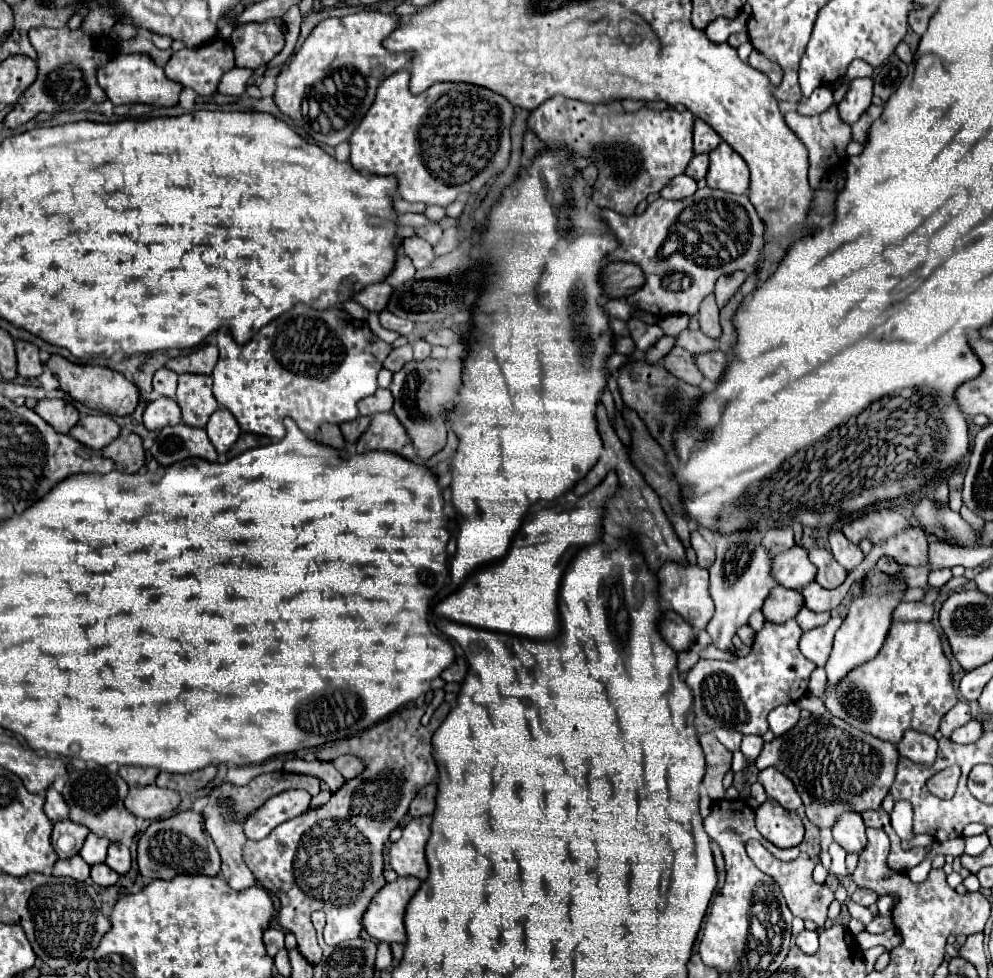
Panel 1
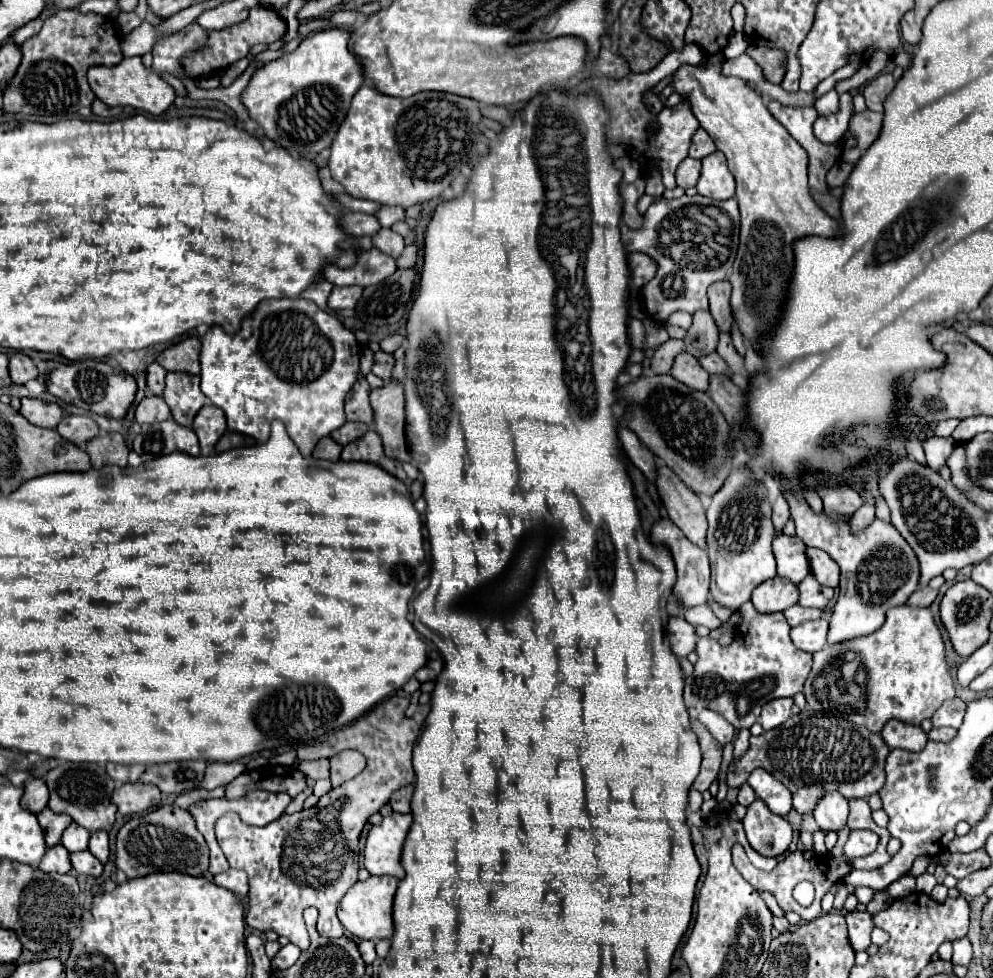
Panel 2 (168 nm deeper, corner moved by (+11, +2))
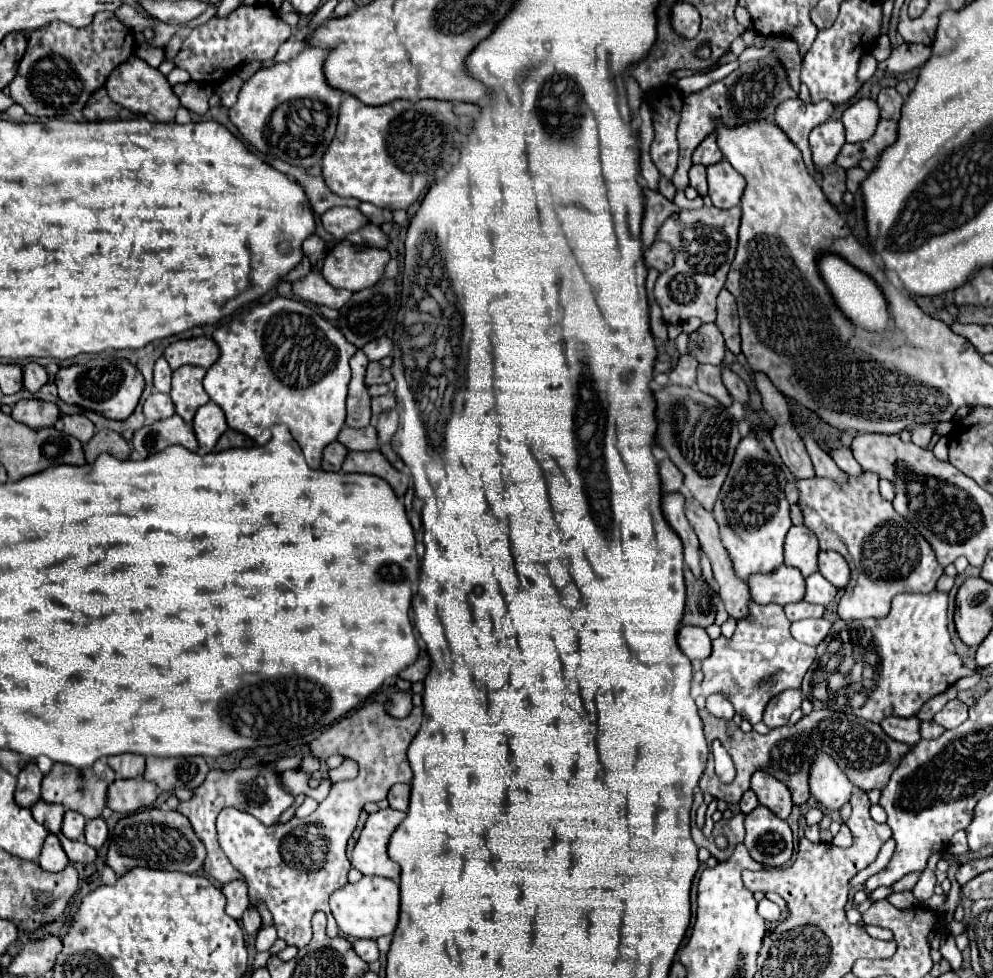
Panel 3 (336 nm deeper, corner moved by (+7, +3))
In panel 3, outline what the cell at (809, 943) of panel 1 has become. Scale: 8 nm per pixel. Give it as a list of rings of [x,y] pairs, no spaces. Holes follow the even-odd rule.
[[[761,899],[761,901],[757,903],[757,909],[759,909],[759,915],[761,915],[765,921],[769,921],[769,923],[779,921],[779,917],[781,917],[781,909],[779,909],[775,903],[771,903],[769,899]]]

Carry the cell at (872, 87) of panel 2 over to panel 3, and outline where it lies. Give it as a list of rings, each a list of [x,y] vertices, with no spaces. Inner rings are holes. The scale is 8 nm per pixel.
[[[887,87],[879,93],[877,97],[877,105],[881,109],[881,117],[883,119],[893,119],[893,121],[899,121],[901,117],[901,107],[903,107],[903,97],[893,89],[893,87]]]

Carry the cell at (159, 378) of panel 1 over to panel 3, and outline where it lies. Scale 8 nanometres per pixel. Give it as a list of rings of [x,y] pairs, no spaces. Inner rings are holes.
[[[159,357],[157,363],[155,363],[155,387],[157,391],[161,393],[169,393],[171,389],[171,367],[169,363],[165,361],[165,357]]]

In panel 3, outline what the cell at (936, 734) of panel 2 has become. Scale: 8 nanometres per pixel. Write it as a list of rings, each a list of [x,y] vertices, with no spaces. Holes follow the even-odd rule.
[[[923,721],[921,723],[921,737],[923,739],[937,739],[945,729],[933,721]]]

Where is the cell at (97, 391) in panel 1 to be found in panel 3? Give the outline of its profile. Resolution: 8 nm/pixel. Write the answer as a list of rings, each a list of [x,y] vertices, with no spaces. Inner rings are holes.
[[[119,357],[91,359],[87,365],[63,367],[63,369],[59,369],[59,373],[55,377],[55,385],[59,389],[59,397],[65,403],[79,405],[87,411],[95,411],[95,413],[99,413],[107,419],[115,419],[115,421],[123,421],[135,411],[139,397],[145,389],[141,371],[135,365],[131,365],[127,359],[119,359]]]

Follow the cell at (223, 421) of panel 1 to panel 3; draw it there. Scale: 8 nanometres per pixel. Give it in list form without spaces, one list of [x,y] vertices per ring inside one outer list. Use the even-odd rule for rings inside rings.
[[[209,401],[207,405],[197,409],[193,429],[199,441],[197,453],[209,453],[215,447],[217,439],[227,431],[227,421],[223,411],[213,401]]]

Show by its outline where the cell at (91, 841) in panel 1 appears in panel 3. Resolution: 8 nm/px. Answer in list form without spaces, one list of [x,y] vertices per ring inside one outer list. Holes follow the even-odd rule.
[[[65,811],[61,831],[63,831],[69,839],[81,839],[81,837],[83,837],[83,827],[85,827],[85,823],[87,823],[87,821],[85,821],[85,817],[81,817],[81,813]]]

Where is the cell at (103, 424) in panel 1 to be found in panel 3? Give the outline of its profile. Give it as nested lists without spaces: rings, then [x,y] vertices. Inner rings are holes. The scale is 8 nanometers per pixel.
[[[61,415],[55,427],[63,433],[69,433],[71,437],[77,437],[81,443],[87,443],[95,433],[93,423],[85,415]]]

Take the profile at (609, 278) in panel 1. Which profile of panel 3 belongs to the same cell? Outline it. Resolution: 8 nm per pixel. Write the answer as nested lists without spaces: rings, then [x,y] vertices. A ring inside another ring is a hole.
[[[655,241],[653,247],[645,251],[645,263],[647,267],[655,267],[657,271],[667,271],[673,265],[673,249],[665,245],[665,241]]]

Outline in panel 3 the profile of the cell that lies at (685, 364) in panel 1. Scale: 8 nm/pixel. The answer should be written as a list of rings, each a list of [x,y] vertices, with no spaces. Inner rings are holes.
[[[699,365],[699,369],[697,369],[697,385],[695,387],[701,389],[703,393],[709,393],[717,401],[721,401],[721,405],[725,405],[725,407],[731,407],[731,403],[733,403],[729,391],[725,389],[725,385],[721,381],[721,367]]]

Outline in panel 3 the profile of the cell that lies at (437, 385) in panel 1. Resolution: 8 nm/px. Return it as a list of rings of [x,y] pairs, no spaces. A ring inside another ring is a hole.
[[[387,411],[387,413],[383,413],[383,415],[379,417],[379,423],[377,423],[377,433],[379,433],[379,449],[381,449],[381,453],[387,457],[387,461],[389,461],[395,469],[403,471],[403,469],[405,469],[403,461],[401,461],[401,459],[397,457],[397,453],[391,449],[391,437],[393,437],[395,431],[397,431],[397,419],[399,419],[397,411]]]

